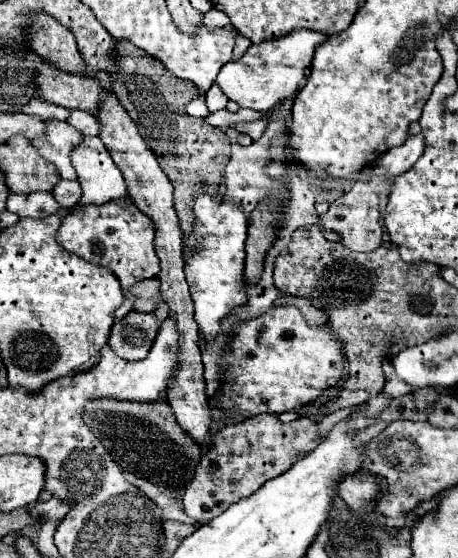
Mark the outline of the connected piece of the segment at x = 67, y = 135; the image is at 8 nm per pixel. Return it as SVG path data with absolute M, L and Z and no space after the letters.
M49 120L47 122L47 134L45 138L33 140L33 146L39 150L39 154L53 162L61 174L63 180L77 180L75 168L71 166L71 150L75 144L81 142L81 134L71 128L67 122Z

